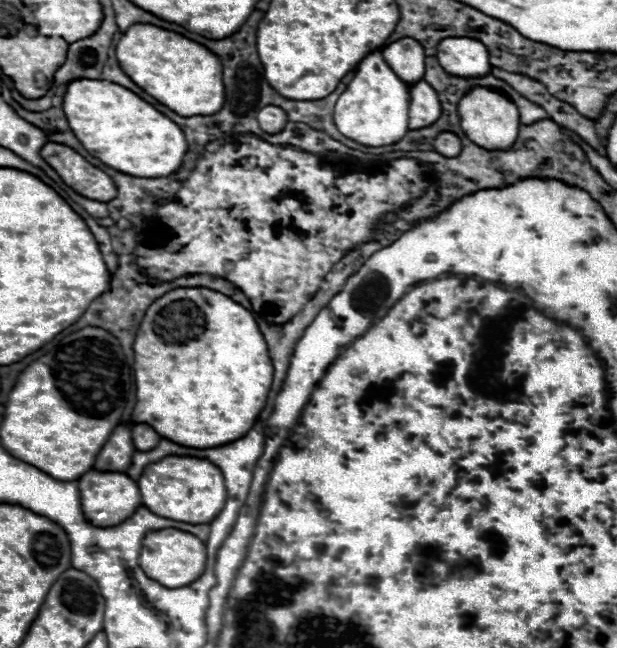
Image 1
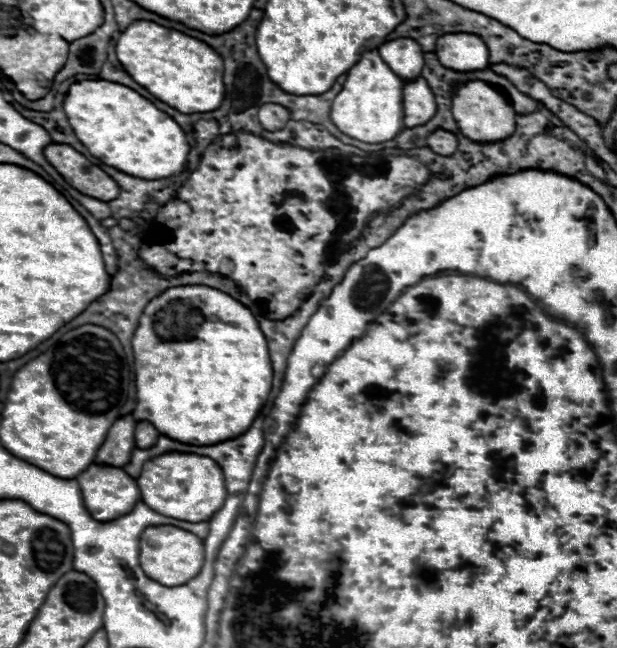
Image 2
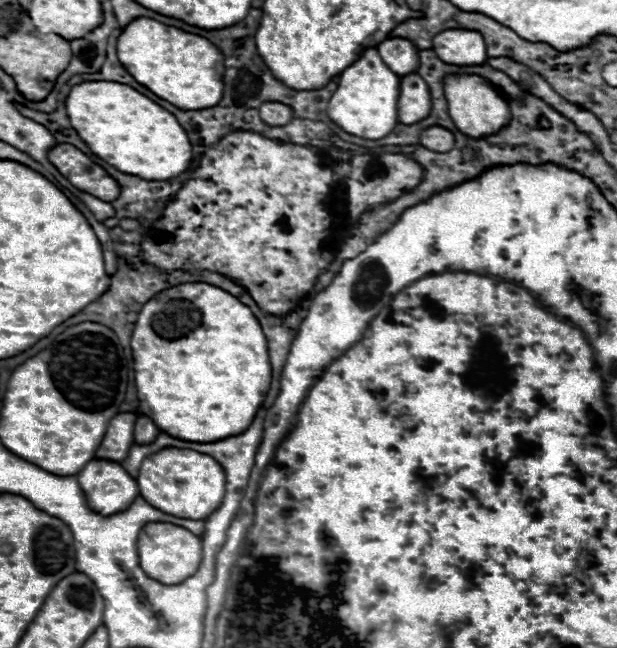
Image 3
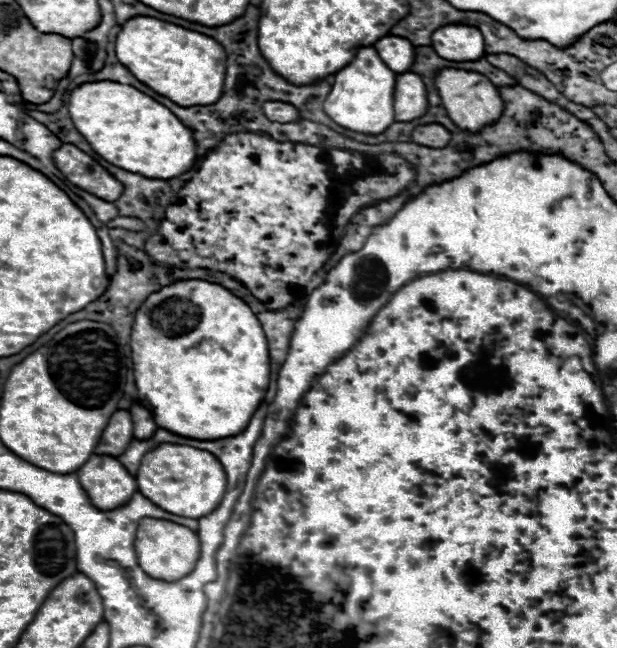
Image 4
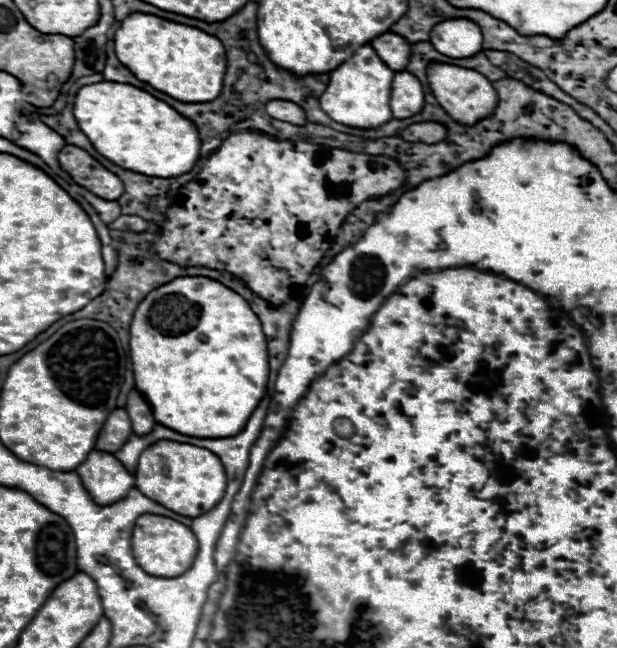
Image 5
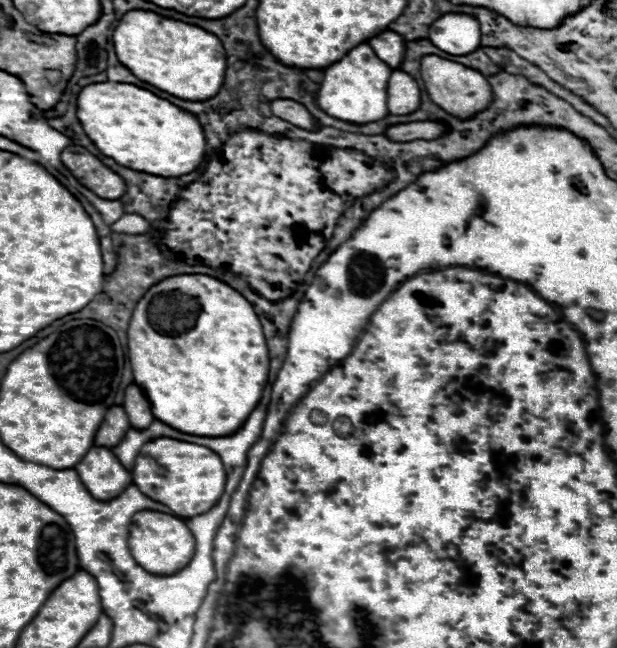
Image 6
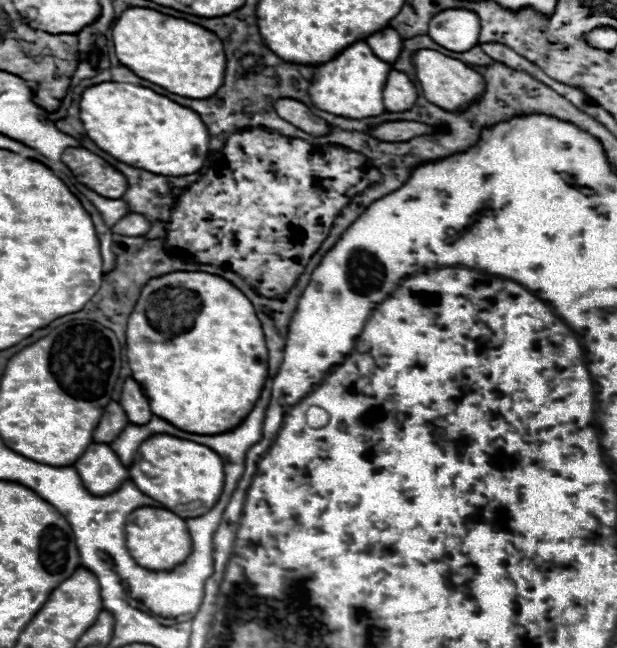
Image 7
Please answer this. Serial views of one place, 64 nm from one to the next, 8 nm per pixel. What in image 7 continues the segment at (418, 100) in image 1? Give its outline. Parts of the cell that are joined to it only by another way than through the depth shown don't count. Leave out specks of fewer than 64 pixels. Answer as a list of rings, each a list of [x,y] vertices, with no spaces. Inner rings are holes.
[[[390,70],[384,92],[382,92],[386,110],[404,112],[404,110],[408,110],[408,106],[412,106],[416,96],[418,96],[418,92],[416,92],[416,86],[410,82],[410,78],[404,72]]]

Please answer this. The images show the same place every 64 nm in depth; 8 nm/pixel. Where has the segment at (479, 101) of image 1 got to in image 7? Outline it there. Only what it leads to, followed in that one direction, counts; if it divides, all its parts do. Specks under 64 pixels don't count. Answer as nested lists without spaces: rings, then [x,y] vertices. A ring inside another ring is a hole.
[[[430,48],[416,50],[412,54],[412,64],[416,68],[416,78],[422,86],[424,98],[428,98],[428,102],[432,102],[436,106],[444,106],[448,110],[464,110],[464,106],[468,106],[468,102],[478,100],[480,94],[484,92],[484,78],[480,78],[480,74],[476,74],[476,70],[472,70],[464,62],[450,58],[438,50],[430,50]]]

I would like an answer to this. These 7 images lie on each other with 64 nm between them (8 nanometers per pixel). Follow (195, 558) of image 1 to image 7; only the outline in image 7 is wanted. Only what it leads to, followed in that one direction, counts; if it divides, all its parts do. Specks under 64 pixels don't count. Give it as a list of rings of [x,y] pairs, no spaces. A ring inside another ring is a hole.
[[[142,506],[134,510],[126,518],[126,548],[130,550],[132,558],[150,570],[172,570],[172,566],[184,562],[192,550],[190,534],[186,528],[186,522],[172,514],[166,508],[152,508],[152,506]]]

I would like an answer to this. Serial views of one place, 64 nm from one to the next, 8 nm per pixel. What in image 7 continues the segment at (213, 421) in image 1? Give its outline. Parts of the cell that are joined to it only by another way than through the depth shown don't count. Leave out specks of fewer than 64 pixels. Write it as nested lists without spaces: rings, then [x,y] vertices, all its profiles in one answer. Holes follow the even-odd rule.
[[[172,272],[172,274],[164,274],[164,276],[158,276],[158,278],[152,278],[146,282],[146,286],[142,288],[142,292],[136,300],[132,314],[128,316],[126,356],[128,356],[130,370],[132,370],[132,378],[140,384],[144,396],[150,402],[152,412],[156,416],[164,418],[166,422],[172,422],[176,428],[188,430],[192,434],[220,434],[224,430],[236,428],[242,422],[242,418],[248,416],[248,410],[252,410],[256,398],[260,398],[260,392],[262,392],[266,376],[268,376],[268,348],[266,348],[262,324],[254,312],[252,302],[232,282],[228,282],[222,276],[208,274],[208,272]]]

